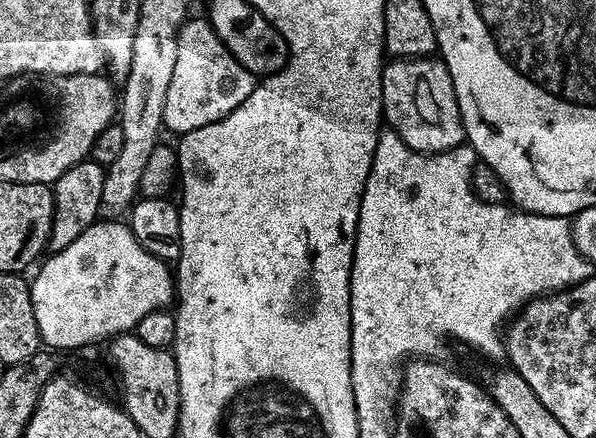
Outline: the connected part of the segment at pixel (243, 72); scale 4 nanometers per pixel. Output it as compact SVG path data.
M190 18L177 38L175 73L171 73L171 85L167 85L167 101L163 105L164 126L176 133L186 133L211 125L243 105L251 97L254 86L255 76L225 48L208 18Z

